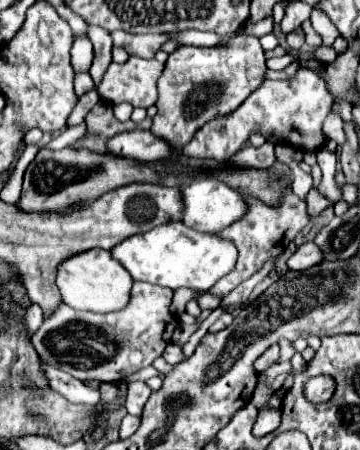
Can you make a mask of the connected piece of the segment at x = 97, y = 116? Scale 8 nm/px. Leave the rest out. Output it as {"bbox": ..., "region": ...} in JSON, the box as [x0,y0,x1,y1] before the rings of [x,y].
{"bbox":[74,100,152,150],"region":[[[100,100],[94,108],[92,108],[92,122],[90,122],[90,128],[88,128],[88,138],[84,140],[78,140],[74,146],[76,148],[88,148],[88,150],[106,150],[104,148],[104,142],[108,138],[112,138],[114,134],[118,132],[124,132],[124,130],[134,130],[134,128],[146,128],[150,130],[150,124],[152,120],[146,118],[144,122],[140,122],[138,126],[134,122],[118,122],[112,114],[112,106],[104,100]]]}

